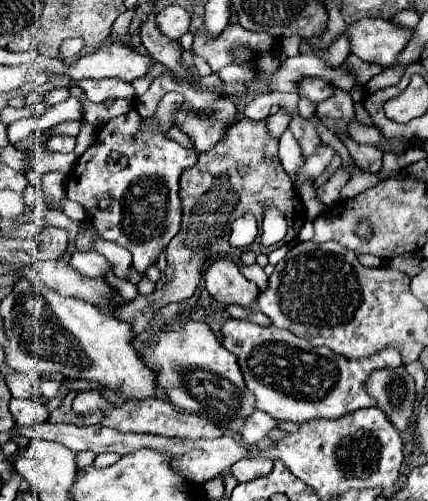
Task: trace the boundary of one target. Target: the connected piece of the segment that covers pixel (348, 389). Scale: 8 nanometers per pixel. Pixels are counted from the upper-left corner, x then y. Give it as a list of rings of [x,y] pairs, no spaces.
[[[228,320],[222,328],[222,344],[240,364],[246,388],[256,398],[256,408],[268,412],[276,420],[308,422],[310,418],[340,418],[358,408],[376,406],[364,390],[364,382],[376,368],[394,370],[402,364],[399,351],[386,347],[372,358],[348,360],[330,348],[314,348],[308,340],[298,338],[290,330],[276,326],[258,326],[246,320]]]

